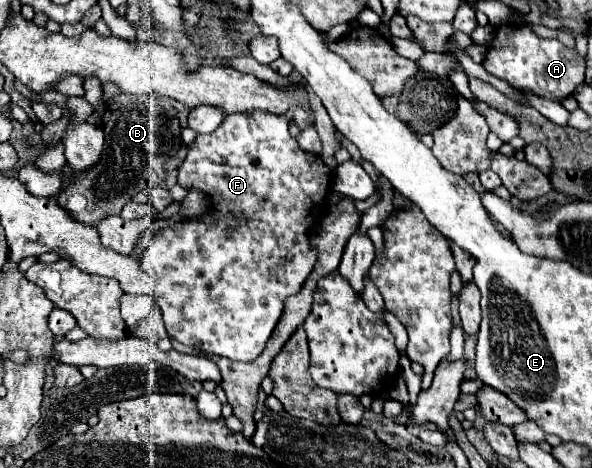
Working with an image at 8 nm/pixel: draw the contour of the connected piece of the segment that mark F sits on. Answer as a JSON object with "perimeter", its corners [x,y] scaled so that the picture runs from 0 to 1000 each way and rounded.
{"perimeter":[[[422,237],[422,241],[383,246],[363,280],[351,284],[351,288],[334,288],[331,293],[331,301],[321,310],[321,323],[318,323],[314,340],[307,344],[307,353],[301,361],[301,395],[318,404],[318,408],[331,404],[331,408],[348,412],[355,421],[355,429],[358,429],[358,451],[365,455],[368,476],[365,481],[345,481],[341,472],[316,468],[264,494],[253,524],[250,524],[250,532],[240,545],[236,566],[240,566],[243,579],[260,579],[267,588],[267,609],[264,609],[264,622],[260,622],[260,639],[274,660],[284,716],[291,724],[304,729],[307,737],[328,741],[328,746],[355,754],[355,759],[375,759],[375,763],[385,763],[385,767],[395,767],[395,771],[416,771],[416,776],[429,771],[436,759],[443,759],[443,750],[449,741],[449,729],[456,724],[456,716],[459,716],[459,707],[463,707],[463,699],[466,699],[466,690],[473,682],[473,669],[480,660],[480,639],[507,622],[514,596],[520,592],[520,583],[527,579],[527,571],[534,562],[534,536],[520,519],[520,498],[527,489],[530,468],[537,464],[537,442],[551,438],[551,412],[557,408],[557,374],[561,374],[561,365],[557,365],[557,357],[551,357],[551,348],[541,335],[507,318],[507,310],[486,284],[486,259],[490,254],[483,246],[459,246],[453,237]]]}

